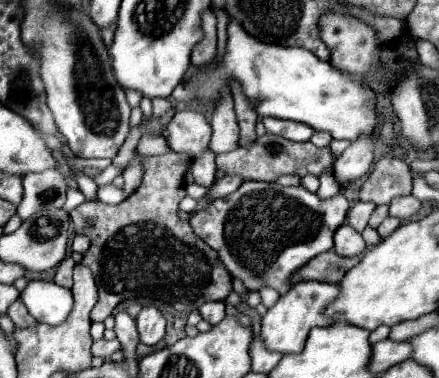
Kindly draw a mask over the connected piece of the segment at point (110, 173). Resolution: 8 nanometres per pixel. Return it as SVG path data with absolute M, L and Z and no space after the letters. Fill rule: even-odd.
M108 166L108 168L106 168L106 170L102 170L98 176L94 176L94 182L96 182L98 186L102 186L102 184L110 184L118 174L120 174L120 170L118 170L118 168Z

